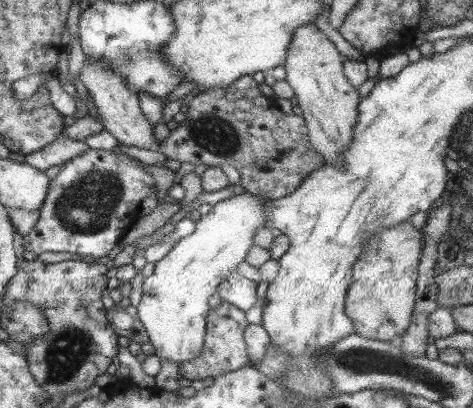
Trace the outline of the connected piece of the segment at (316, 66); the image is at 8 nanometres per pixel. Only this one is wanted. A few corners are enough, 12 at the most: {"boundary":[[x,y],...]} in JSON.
{"boundary":[[314,23],[283,63],[310,145],[332,167],[361,102],[344,60]]}

